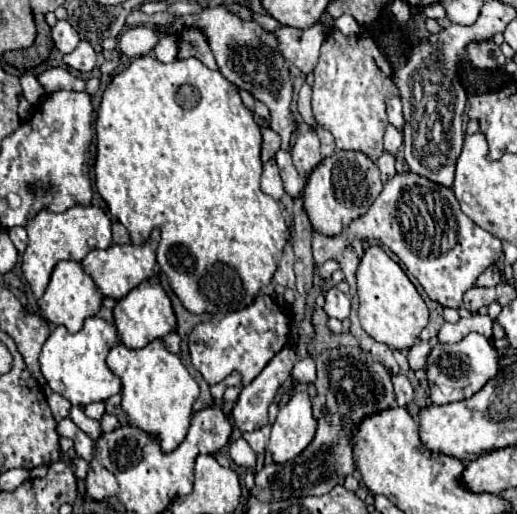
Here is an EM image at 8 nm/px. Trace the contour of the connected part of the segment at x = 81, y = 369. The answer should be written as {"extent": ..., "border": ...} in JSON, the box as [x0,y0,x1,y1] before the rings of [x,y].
{"extent":[40,316,122,406],"border":[[[98,316],[86,320],[84,328],[70,334],[64,326],[56,326],[40,352],[40,368],[50,388],[70,400],[74,406],[86,406],[92,402],[108,400],[122,390],[122,380],[108,368],[106,356],[118,342],[118,330],[112,322]]]}

